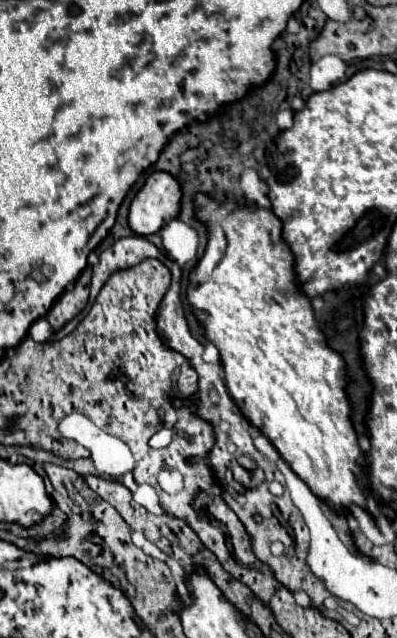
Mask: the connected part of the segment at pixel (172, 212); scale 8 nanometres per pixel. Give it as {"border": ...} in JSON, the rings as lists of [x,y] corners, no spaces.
{"border":[[[154,171],[130,205],[128,223],[132,231],[144,237],[158,233],[164,223],[178,217],[180,201],[180,183],[166,171]]]}

